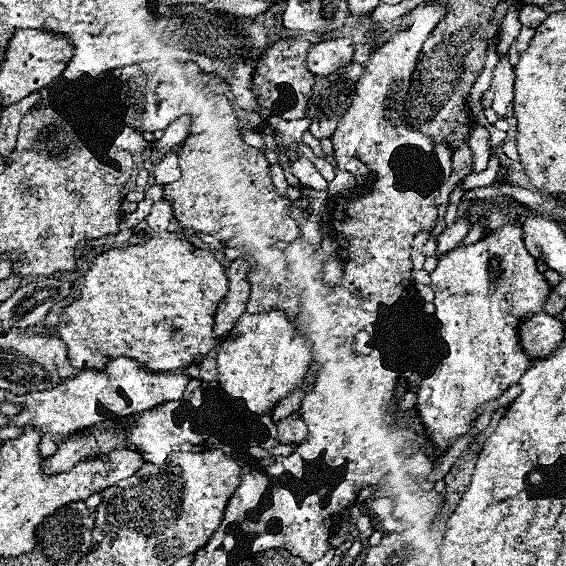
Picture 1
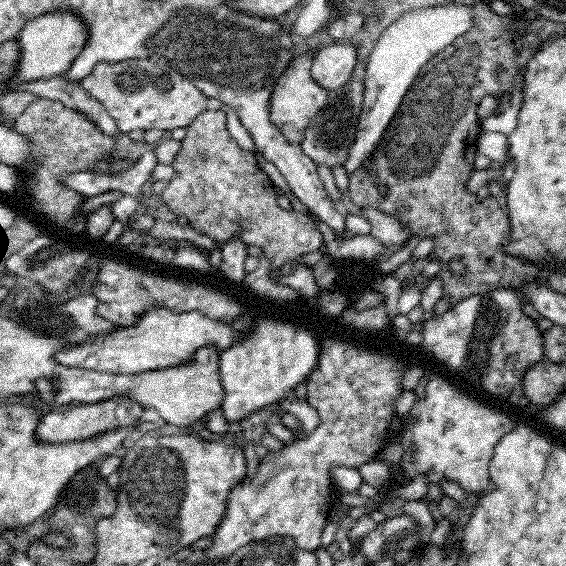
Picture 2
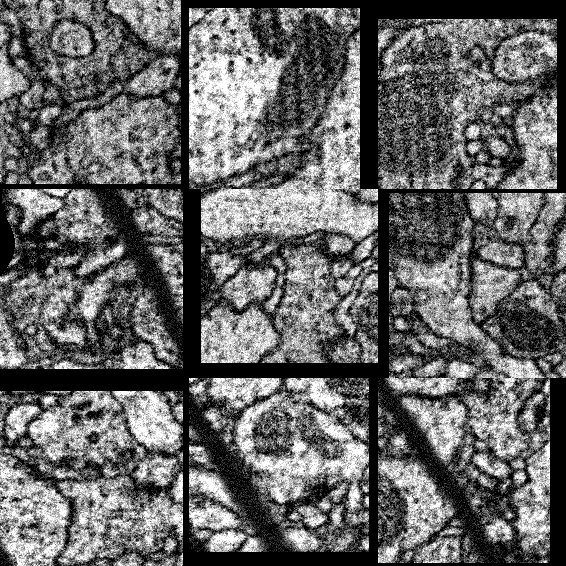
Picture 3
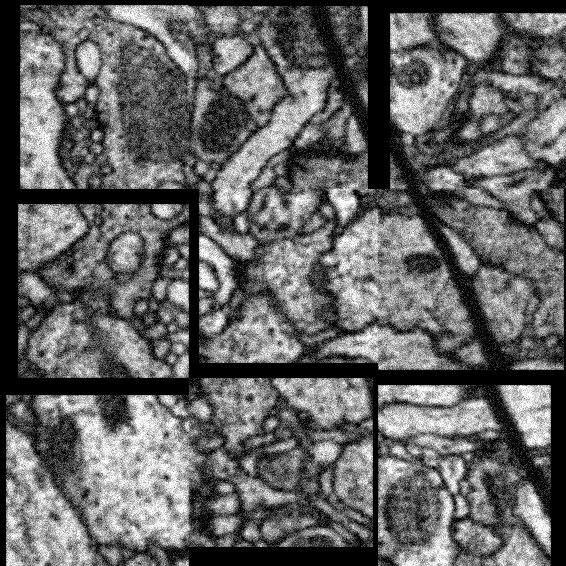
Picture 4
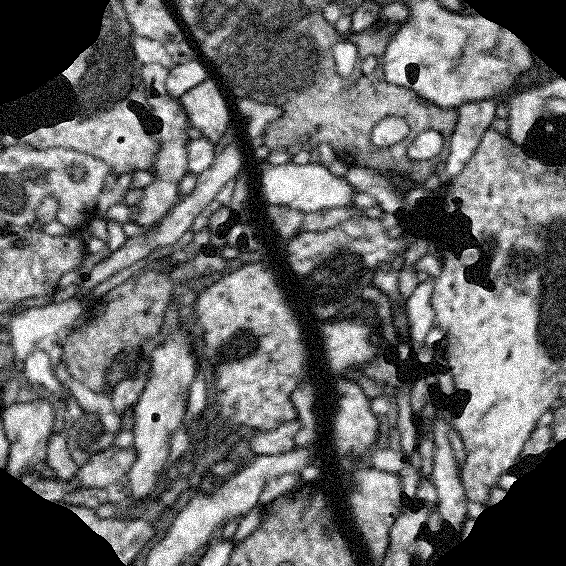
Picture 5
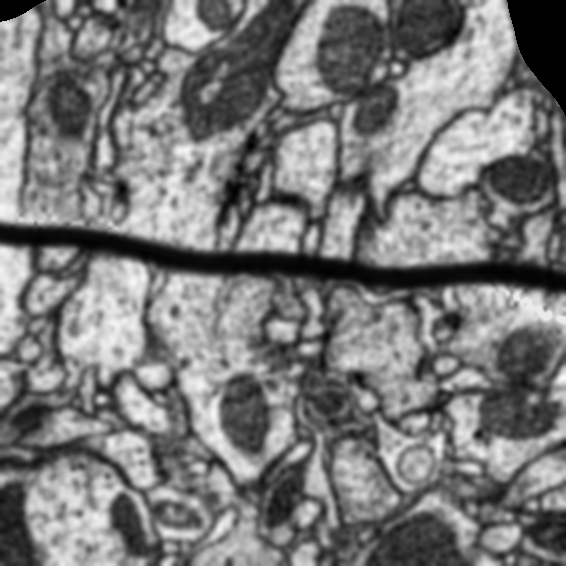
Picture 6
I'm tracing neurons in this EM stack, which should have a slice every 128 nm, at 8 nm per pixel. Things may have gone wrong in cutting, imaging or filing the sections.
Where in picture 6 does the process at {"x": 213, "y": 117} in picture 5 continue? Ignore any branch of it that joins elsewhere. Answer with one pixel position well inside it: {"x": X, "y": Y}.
{"x": 363, "y": 494}

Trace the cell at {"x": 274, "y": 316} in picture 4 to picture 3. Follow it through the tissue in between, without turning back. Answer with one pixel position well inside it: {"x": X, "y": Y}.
{"x": 494, "y": 417}

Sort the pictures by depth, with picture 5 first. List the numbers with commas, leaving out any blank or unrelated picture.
5, 3, 4, 2, 1, 6

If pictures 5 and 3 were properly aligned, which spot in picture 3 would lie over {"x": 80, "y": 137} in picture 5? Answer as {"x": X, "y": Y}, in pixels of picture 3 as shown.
{"x": 364, "y": 411}

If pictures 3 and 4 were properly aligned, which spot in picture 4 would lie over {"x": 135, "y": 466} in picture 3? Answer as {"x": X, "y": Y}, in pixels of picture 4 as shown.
{"x": 238, "y": 240}

